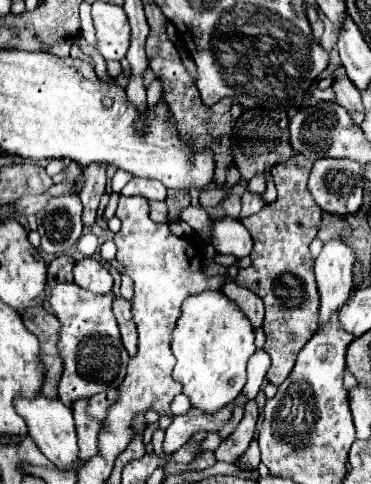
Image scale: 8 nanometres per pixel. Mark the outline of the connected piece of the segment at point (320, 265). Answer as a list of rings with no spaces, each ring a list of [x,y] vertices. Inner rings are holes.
[[[330,240],[316,258],[314,272],[320,292],[320,324],[324,324],[334,308],[340,308],[350,296],[350,272],[354,266],[354,252],[344,240]]]

